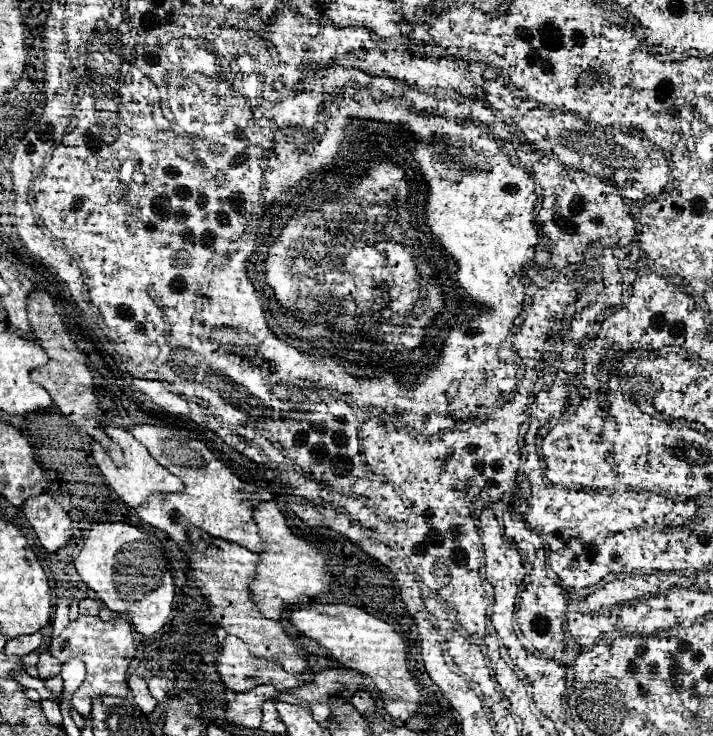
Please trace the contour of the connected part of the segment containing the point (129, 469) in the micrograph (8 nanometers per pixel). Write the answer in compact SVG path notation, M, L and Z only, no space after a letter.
M109 424L109 426L105 428L105 432L107 432L107 436L109 436L113 442L117 442L117 444L121 446L121 450L123 450L123 464L117 466L117 464L111 460L111 456L101 448L99 442L93 442L91 454L93 454L93 458L95 458L95 462L97 462L99 470L101 470L101 474L105 476L107 484L109 484L117 494L121 494L121 498L123 498L129 506L137 508L141 502L145 502L147 496L157 494L157 492L181 492L181 490L185 488L183 482L181 482L177 476L173 476L171 472L167 472L163 466L159 466L159 464L153 460L153 456L147 452L147 448L145 448L141 442L137 442L127 430Z

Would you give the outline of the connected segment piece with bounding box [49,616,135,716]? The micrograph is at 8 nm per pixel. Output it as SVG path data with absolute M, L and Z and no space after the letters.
M77 616L71 620L65 630L49 642L49 652L59 658L61 662L67 662L67 658L81 658L87 666L87 678L73 694L73 708L89 716L91 714L91 700L95 696L127 696L127 668L135 654L135 638L133 638L133 626L125 618L113 618L109 622L103 622L99 616Z

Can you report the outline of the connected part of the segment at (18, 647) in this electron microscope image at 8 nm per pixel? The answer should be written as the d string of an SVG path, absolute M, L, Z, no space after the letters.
M39 632L35 634L29 634L29 636L17 636L17 638L11 638L5 646L5 654L13 654L13 656L23 656L23 654L29 654L29 652L35 652L43 642L43 636Z

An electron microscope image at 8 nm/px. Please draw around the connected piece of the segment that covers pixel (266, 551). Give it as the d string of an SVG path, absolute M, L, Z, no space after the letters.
M273 500L259 503L254 509L254 521L259 528L259 536L263 540L263 550L259 552L259 564L255 570L255 578L251 580L251 600L263 612L269 620L281 620L281 614L293 606L299 604L303 598L315 598L319 594L327 594L331 588L331 576L327 574L327 556L319 552L321 540L317 538L299 538L289 528L285 518L281 516L277 504Z

